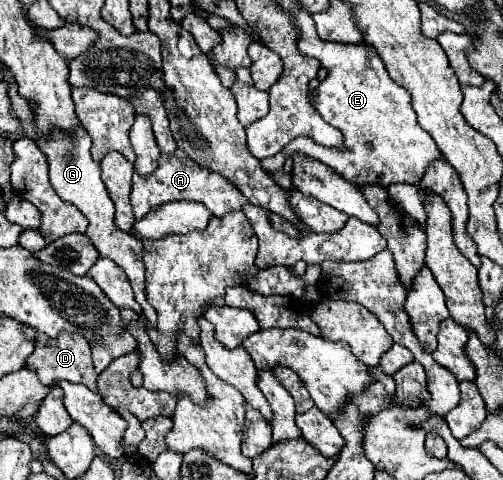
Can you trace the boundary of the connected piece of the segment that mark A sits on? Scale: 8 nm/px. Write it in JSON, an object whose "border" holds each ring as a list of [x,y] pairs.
{"border":[[[175,151],[173,155],[161,153],[157,171],[153,175],[149,175],[147,179],[133,175],[131,205],[133,205],[135,219],[145,217],[153,207],[159,207],[159,205],[171,203],[171,201],[195,201],[195,203],[203,203],[215,217],[223,217],[225,213],[241,209],[247,203],[247,199],[241,195],[241,191],[237,187],[233,187],[225,177],[199,167],[195,161],[191,161],[181,151]]]}

